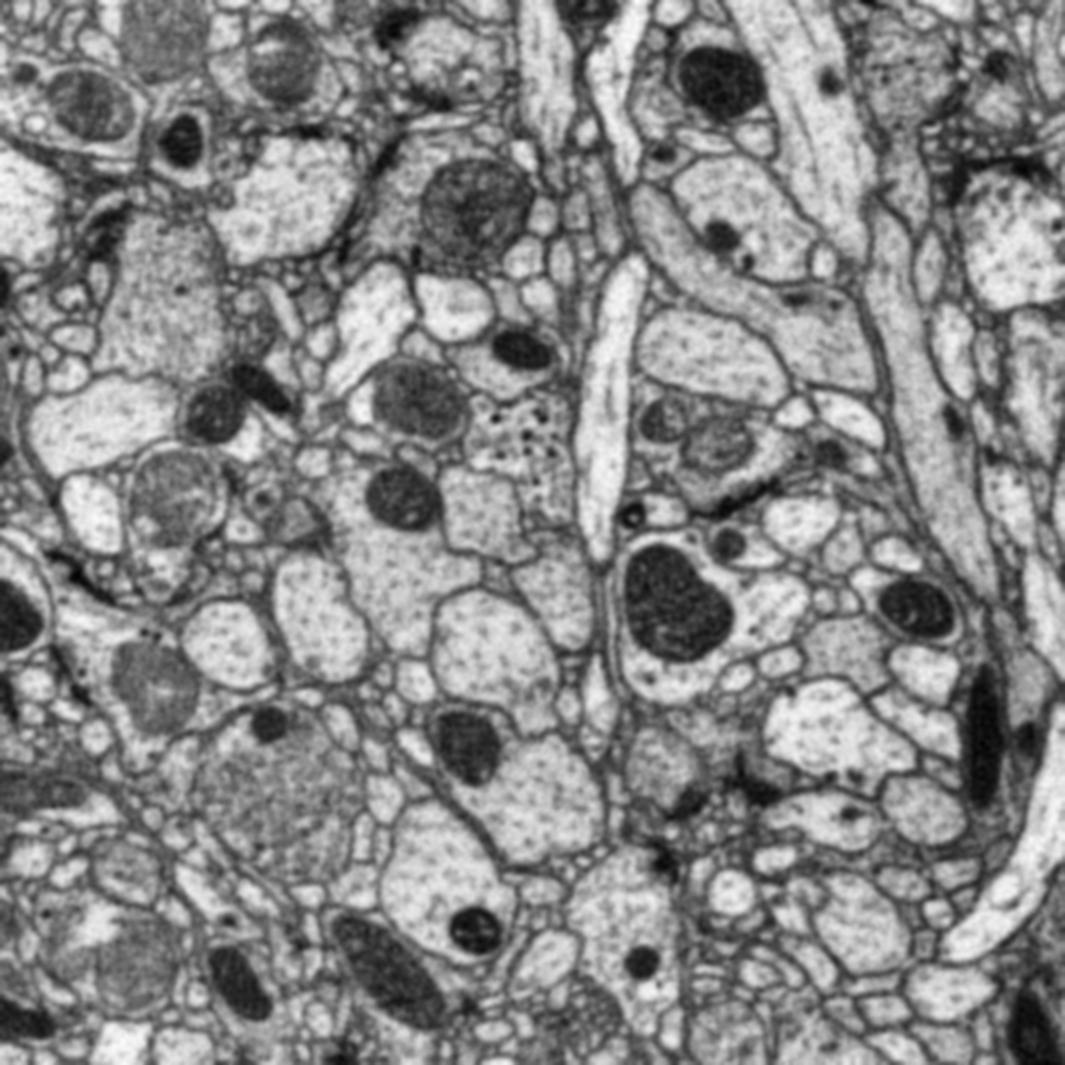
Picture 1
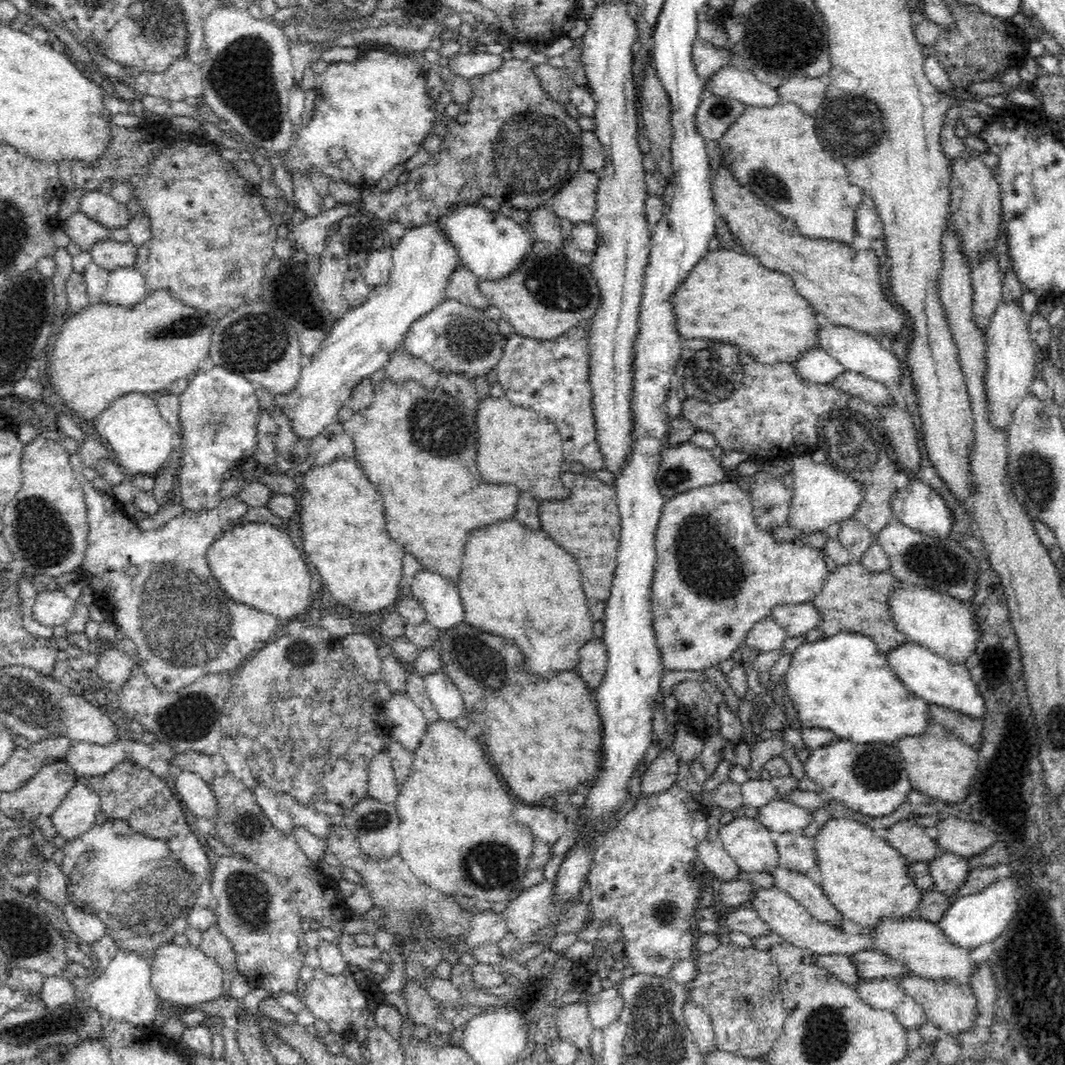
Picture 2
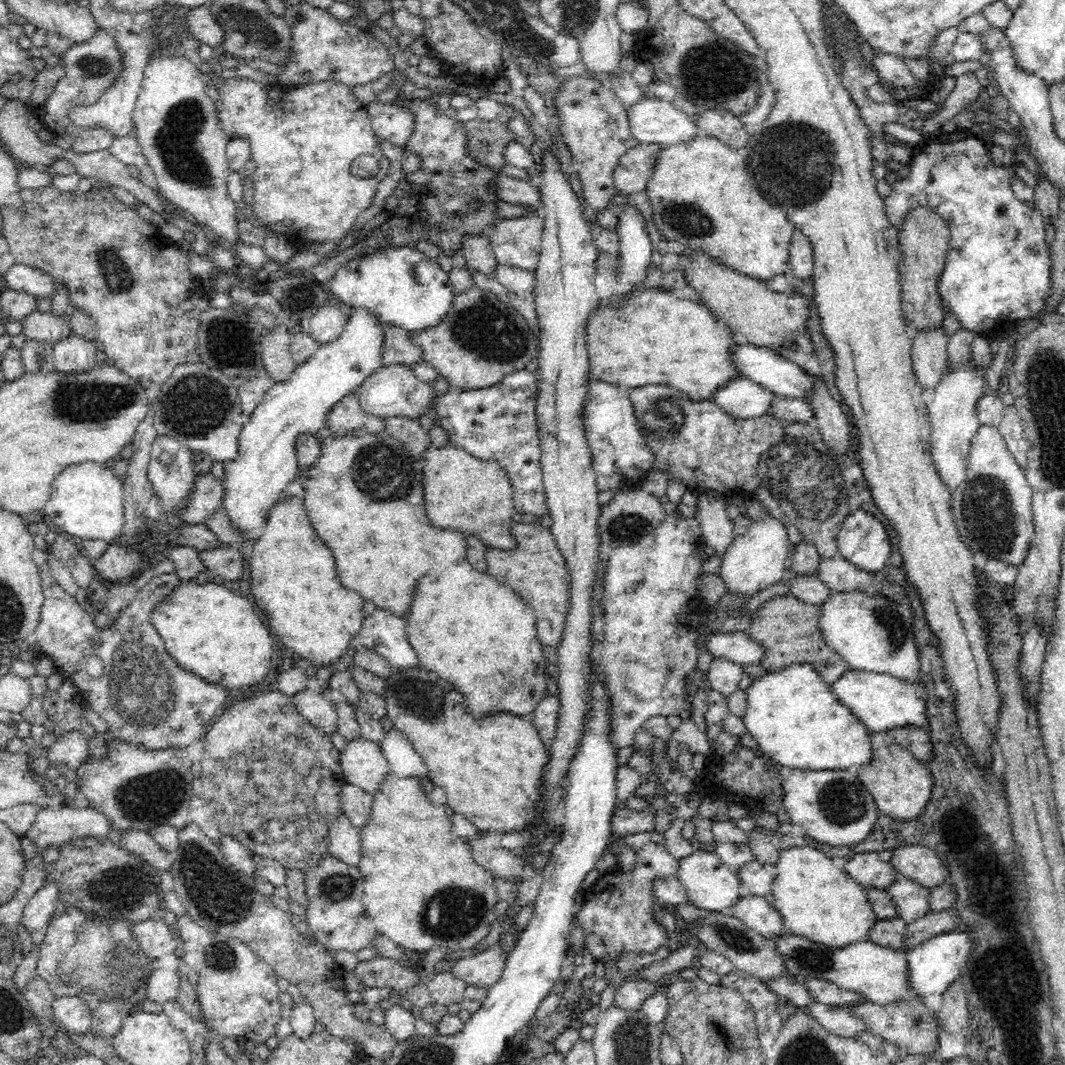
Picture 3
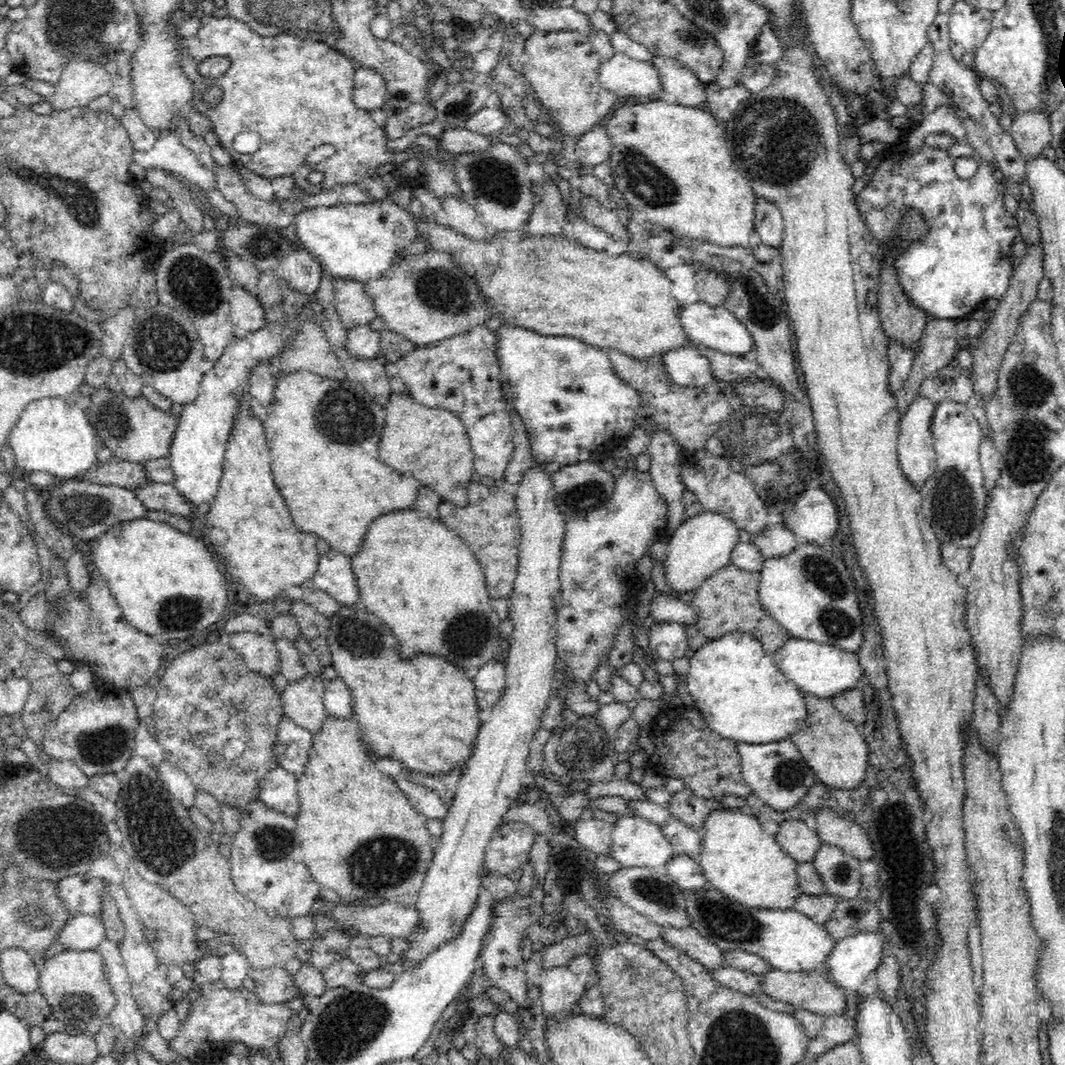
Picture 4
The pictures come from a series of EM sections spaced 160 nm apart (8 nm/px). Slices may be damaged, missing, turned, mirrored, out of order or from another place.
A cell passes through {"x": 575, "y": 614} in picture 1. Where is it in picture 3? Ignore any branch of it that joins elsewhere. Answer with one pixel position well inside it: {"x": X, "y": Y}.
{"x": 536, "y": 571}

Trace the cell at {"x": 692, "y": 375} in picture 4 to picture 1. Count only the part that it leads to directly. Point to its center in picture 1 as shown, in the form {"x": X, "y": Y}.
{"x": 796, "y": 413}

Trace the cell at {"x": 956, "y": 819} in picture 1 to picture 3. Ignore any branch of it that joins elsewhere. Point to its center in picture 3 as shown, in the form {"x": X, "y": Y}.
{"x": 901, "y": 786}

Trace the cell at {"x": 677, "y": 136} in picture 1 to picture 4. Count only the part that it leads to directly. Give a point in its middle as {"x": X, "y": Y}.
{"x": 632, "y": 81}

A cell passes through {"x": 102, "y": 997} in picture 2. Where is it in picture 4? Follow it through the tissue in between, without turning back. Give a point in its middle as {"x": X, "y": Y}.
{"x": 2, "y": 1041}

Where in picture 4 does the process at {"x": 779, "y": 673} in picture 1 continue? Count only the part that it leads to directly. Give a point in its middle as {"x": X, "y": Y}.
{"x": 665, "y": 608}

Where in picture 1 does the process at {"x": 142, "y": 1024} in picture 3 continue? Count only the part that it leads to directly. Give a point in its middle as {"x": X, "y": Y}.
{"x": 183, "y": 1054}

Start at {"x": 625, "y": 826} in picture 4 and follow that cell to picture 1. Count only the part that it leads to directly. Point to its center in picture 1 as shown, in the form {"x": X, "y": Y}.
{"x": 732, "y": 893}

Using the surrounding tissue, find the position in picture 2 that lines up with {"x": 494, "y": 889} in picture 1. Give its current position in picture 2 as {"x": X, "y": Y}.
{"x": 520, "y": 834}

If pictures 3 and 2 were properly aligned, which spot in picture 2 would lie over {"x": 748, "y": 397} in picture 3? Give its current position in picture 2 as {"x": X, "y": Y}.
{"x": 798, "y": 356}

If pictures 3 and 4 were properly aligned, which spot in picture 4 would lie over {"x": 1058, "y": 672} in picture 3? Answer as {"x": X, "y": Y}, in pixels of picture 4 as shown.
{"x": 1013, "y": 659}

